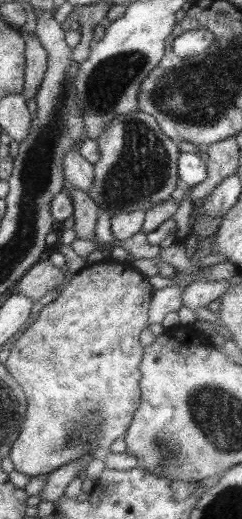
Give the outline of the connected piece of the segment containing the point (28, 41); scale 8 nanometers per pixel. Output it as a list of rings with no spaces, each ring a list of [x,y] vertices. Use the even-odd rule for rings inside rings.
[[[26,36],[23,38],[25,50],[25,71],[23,78],[23,89],[21,95],[25,100],[35,98],[37,90],[42,82],[44,71],[47,67],[47,53],[40,47],[37,37]]]

